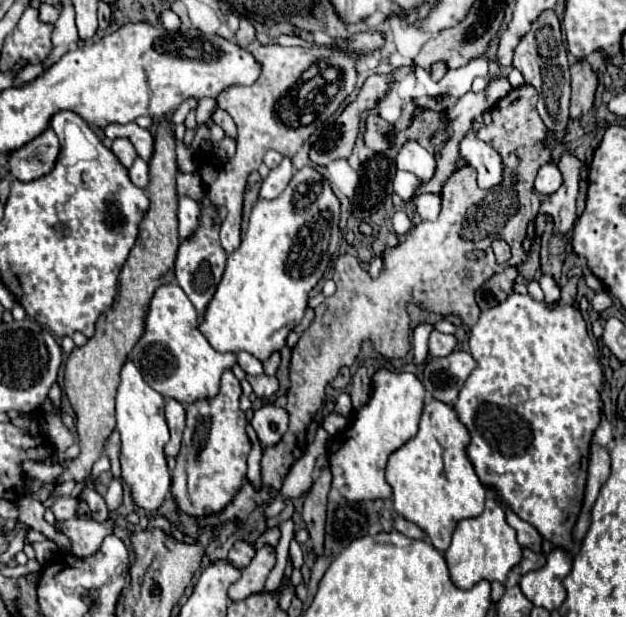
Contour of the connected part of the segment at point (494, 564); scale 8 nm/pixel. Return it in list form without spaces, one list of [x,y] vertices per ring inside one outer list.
[[[489,495],[485,511],[477,519],[465,519],[453,533],[451,547],[445,551],[449,575],[459,589],[471,589],[479,581],[505,583],[507,573],[521,561],[521,545],[515,539],[515,531],[507,525],[505,513],[499,503]]]

